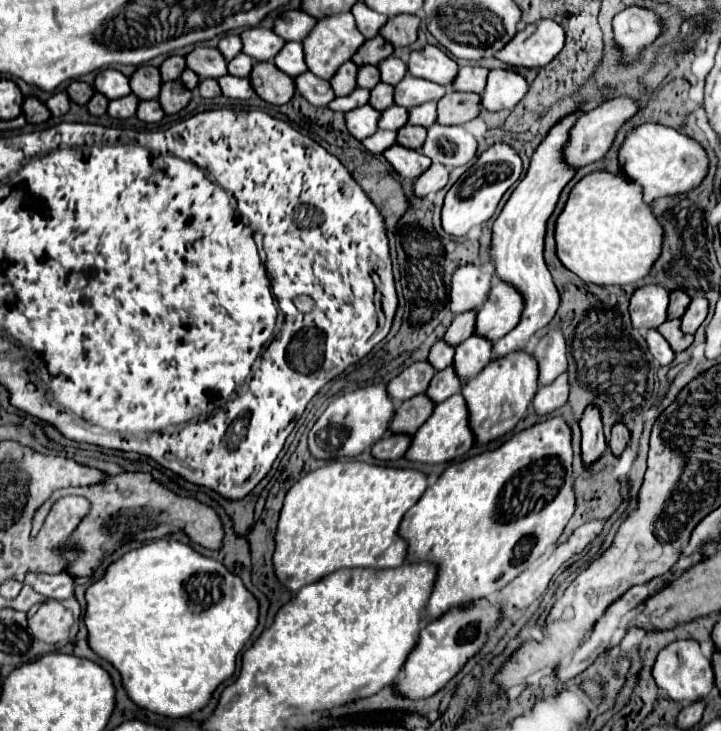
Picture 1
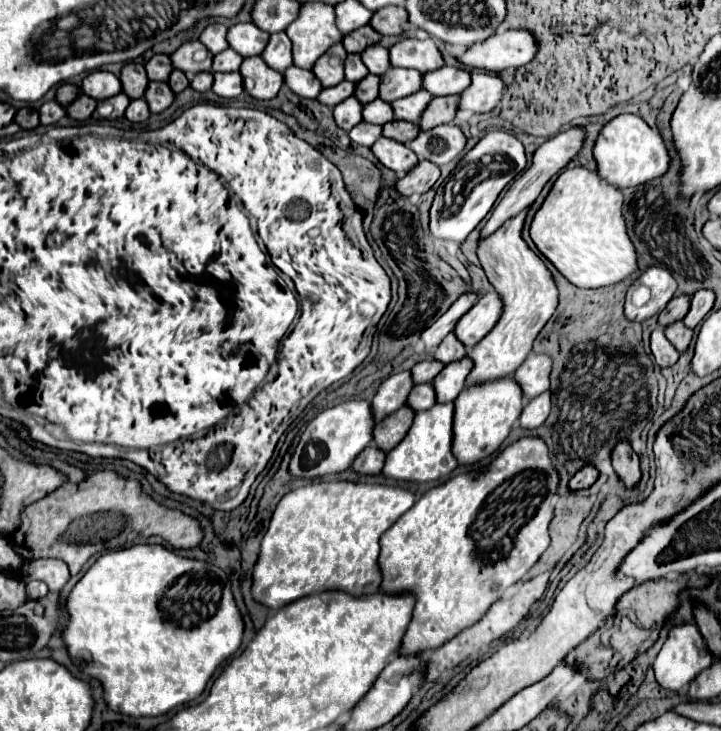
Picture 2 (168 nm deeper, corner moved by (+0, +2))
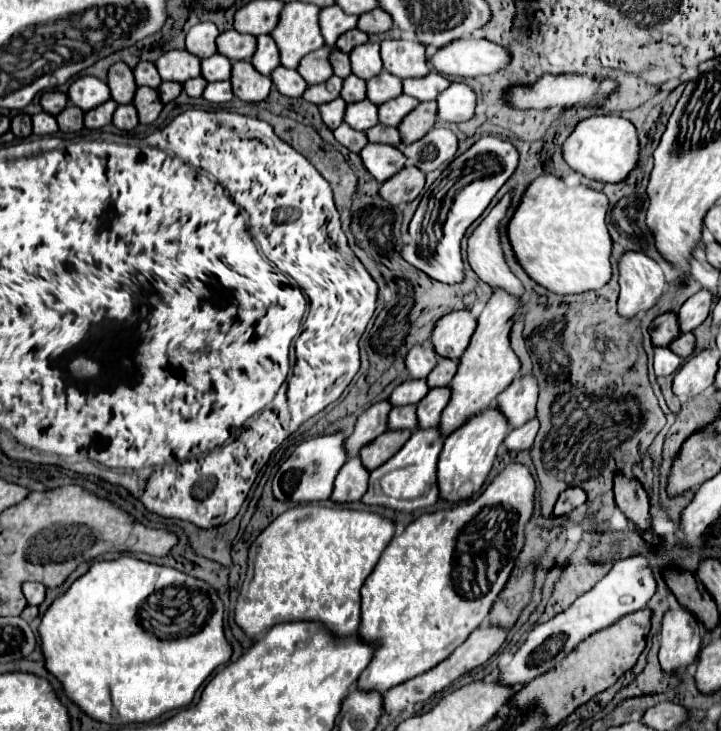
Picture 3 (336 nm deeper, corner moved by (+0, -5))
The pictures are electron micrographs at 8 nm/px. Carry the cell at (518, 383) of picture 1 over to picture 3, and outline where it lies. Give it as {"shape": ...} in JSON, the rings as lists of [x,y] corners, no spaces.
{"shape":[[[488,408],[474,418],[468,420],[462,428],[452,432],[444,440],[444,448],[438,456],[438,466],[436,466],[436,478],[440,484],[440,500],[446,502],[460,502],[460,500],[470,500],[486,482],[492,464],[496,460],[496,452],[502,444],[502,440],[508,436],[510,426],[504,416],[496,408]]]}

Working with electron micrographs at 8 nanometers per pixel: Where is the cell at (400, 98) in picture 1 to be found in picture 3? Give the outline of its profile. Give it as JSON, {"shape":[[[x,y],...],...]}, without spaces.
{"shape":[[[382,70],[378,76],[366,82],[366,88],[368,88],[368,100],[374,104],[382,104],[402,92],[402,80]]]}

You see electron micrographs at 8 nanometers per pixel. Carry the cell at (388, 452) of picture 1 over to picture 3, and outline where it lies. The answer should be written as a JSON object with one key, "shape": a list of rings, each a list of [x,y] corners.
{"shape":[[[350,458],[338,472],[334,480],[334,490],[330,494],[332,502],[356,502],[364,496],[368,488],[370,472],[364,470],[360,458]]]}

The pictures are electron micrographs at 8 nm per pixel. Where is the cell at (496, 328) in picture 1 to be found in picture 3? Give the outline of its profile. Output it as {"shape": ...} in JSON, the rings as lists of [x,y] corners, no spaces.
{"shape":[[[468,310],[450,312],[448,316],[442,316],[432,330],[432,346],[436,348],[438,356],[458,360],[462,352],[468,348],[468,342],[474,334],[476,318]]]}

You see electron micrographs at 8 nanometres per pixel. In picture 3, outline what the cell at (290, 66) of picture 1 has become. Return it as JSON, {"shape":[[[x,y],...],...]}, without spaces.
{"shape":[[[258,36],[256,38],[256,52],[252,54],[250,62],[260,74],[266,74],[266,76],[276,66],[280,66],[280,54],[278,54],[278,48],[270,36]]]}

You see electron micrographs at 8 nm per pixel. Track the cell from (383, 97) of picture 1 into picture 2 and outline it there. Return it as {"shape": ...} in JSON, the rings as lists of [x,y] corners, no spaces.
{"shape":[[[366,75],[360,83],[356,83],[356,97],[360,99],[362,105],[368,105],[368,101],[378,99],[380,93],[380,77],[378,75]]]}

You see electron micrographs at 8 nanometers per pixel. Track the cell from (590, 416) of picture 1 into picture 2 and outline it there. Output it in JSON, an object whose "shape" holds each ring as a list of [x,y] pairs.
{"shape":[[[586,465],[584,469],[580,469],[580,473],[576,473],[572,479],[570,479],[570,489],[588,489],[594,481],[598,479],[598,471],[596,471],[596,467],[592,467],[592,465]]]}

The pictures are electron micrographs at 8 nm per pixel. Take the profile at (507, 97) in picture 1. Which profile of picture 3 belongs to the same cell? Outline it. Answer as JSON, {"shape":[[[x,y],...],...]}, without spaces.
{"shape":[[[452,82],[448,90],[440,92],[440,98],[436,98],[438,104],[438,120],[444,122],[466,122],[474,116],[476,108],[476,94],[462,82]]]}

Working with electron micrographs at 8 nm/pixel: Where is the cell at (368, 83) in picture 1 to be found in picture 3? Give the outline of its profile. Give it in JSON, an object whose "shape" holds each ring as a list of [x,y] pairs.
{"shape":[[[334,48],[332,52],[330,52],[330,64],[332,64],[332,72],[336,74],[336,76],[340,76],[340,78],[346,78],[348,74],[352,74],[352,70],[350,70],[350,60],[348,60],[348,54],[344,54],[344,52],[340,52],[338,48]]]}

